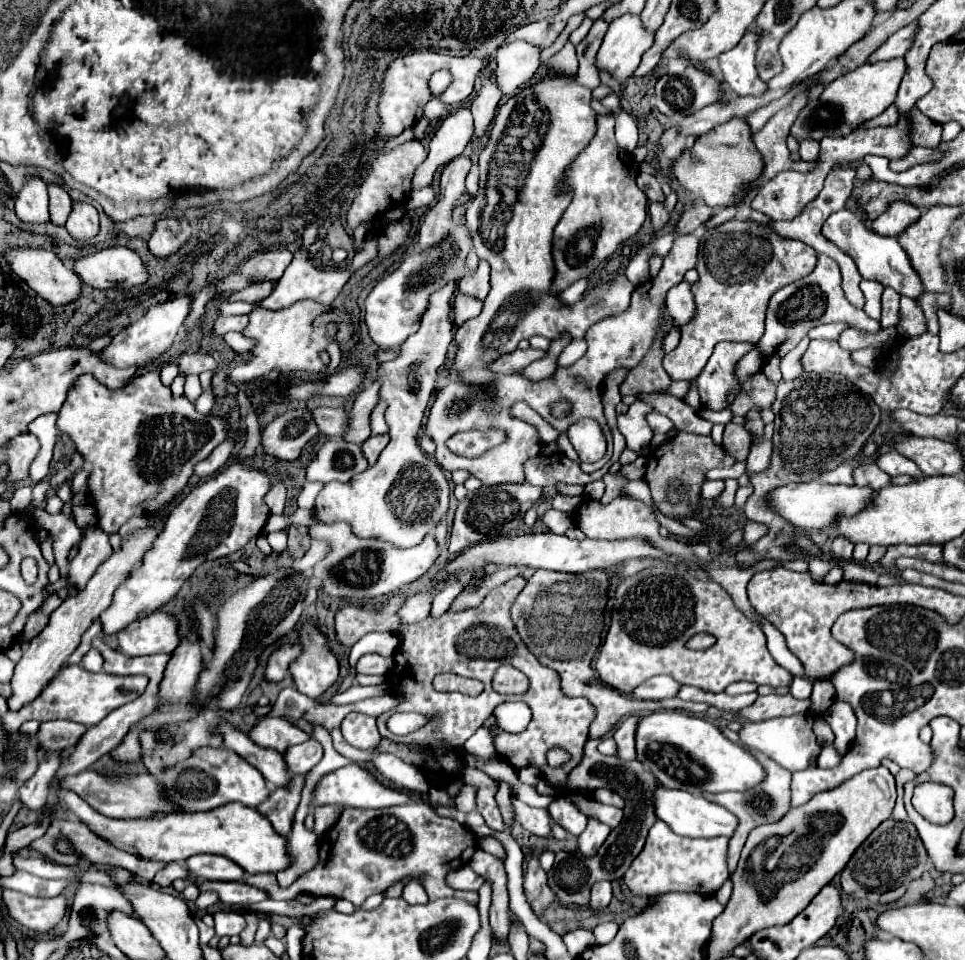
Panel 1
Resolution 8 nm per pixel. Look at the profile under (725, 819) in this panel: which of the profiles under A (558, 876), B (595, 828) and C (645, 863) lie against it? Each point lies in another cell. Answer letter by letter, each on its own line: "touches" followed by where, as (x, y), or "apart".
A: touches (652, 803)
B: apart
C: touches (687, 835)

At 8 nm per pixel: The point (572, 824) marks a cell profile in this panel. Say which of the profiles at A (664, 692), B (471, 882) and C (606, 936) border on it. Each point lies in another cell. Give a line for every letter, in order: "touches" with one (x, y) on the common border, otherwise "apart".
A: apart
B: apart
C: apart

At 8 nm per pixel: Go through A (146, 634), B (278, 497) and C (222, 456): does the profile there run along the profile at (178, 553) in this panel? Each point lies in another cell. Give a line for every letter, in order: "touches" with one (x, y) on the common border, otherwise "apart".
A: touches (138, 618)
B: touches (264, 496)
C: touches (217, 471)

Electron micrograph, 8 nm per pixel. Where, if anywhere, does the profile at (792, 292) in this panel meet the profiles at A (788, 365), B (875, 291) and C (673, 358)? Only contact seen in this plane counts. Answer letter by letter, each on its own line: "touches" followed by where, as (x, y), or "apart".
A: touches (796, 344)
B: touches (867, 315)
C: touches (778, 290)

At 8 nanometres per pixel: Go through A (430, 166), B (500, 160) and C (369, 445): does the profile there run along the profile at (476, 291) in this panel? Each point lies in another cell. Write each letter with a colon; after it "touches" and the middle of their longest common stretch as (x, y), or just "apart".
A: apart
B: touches (489, 276)
C: apart

